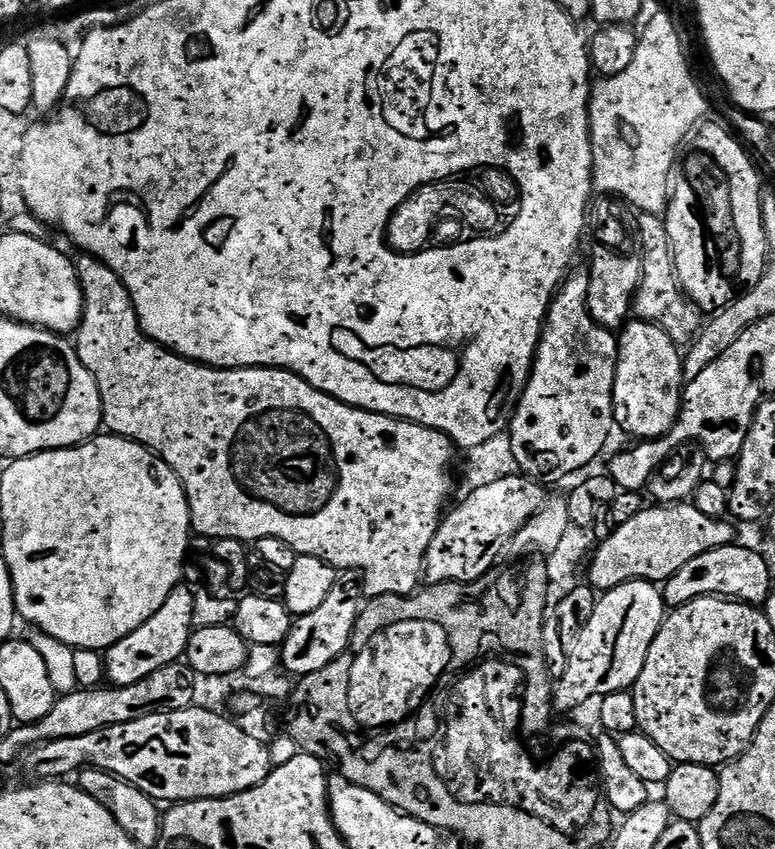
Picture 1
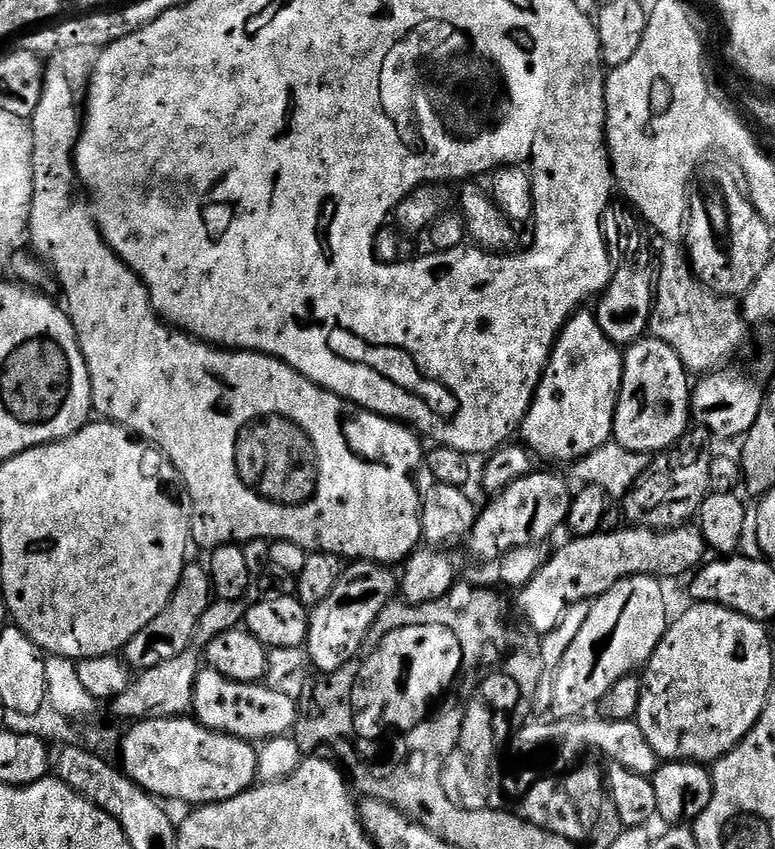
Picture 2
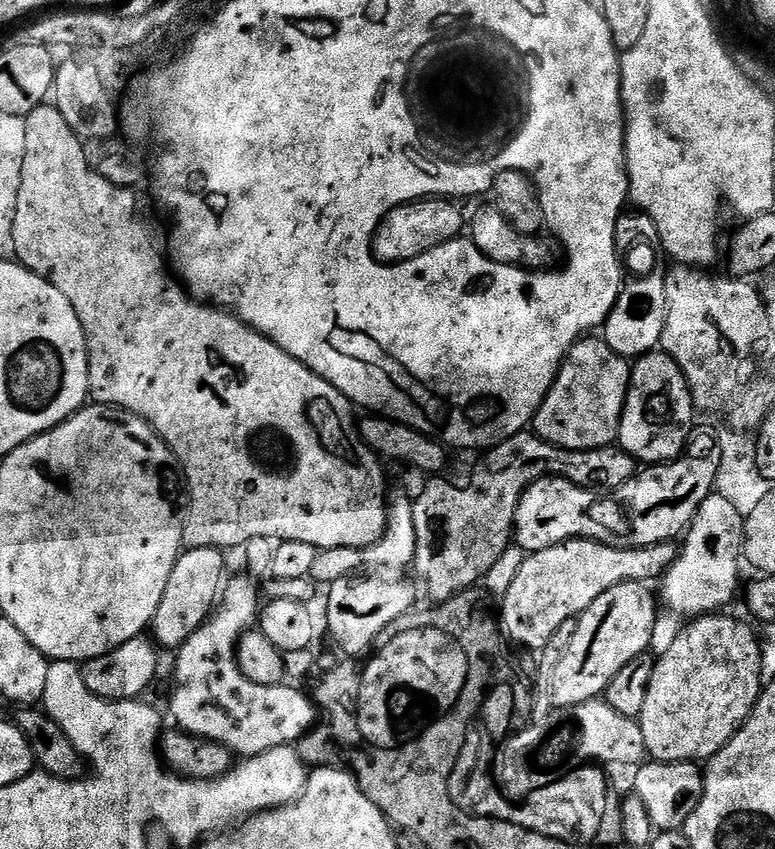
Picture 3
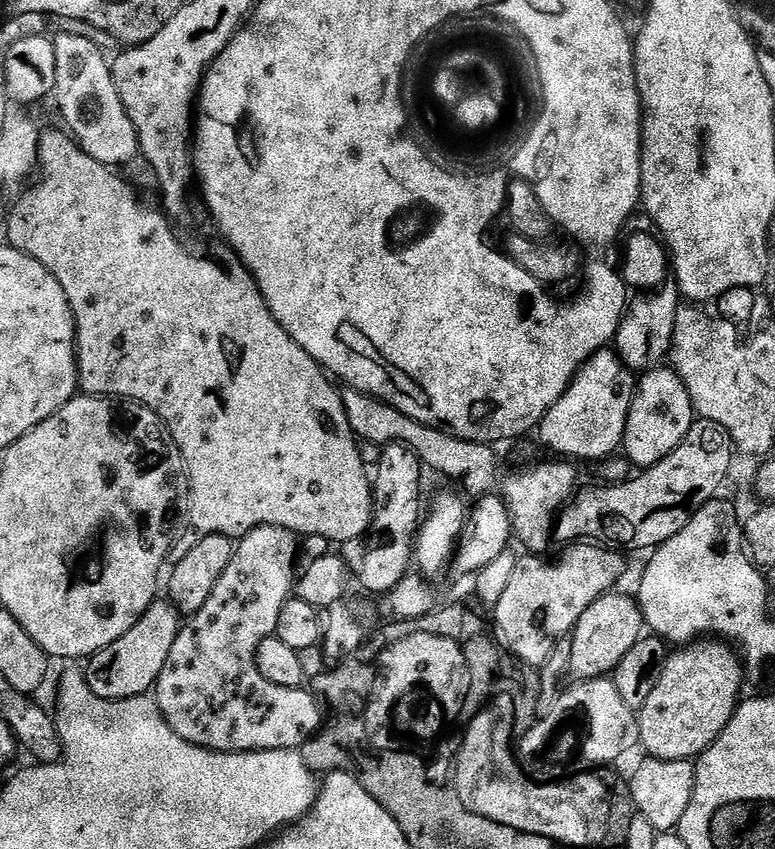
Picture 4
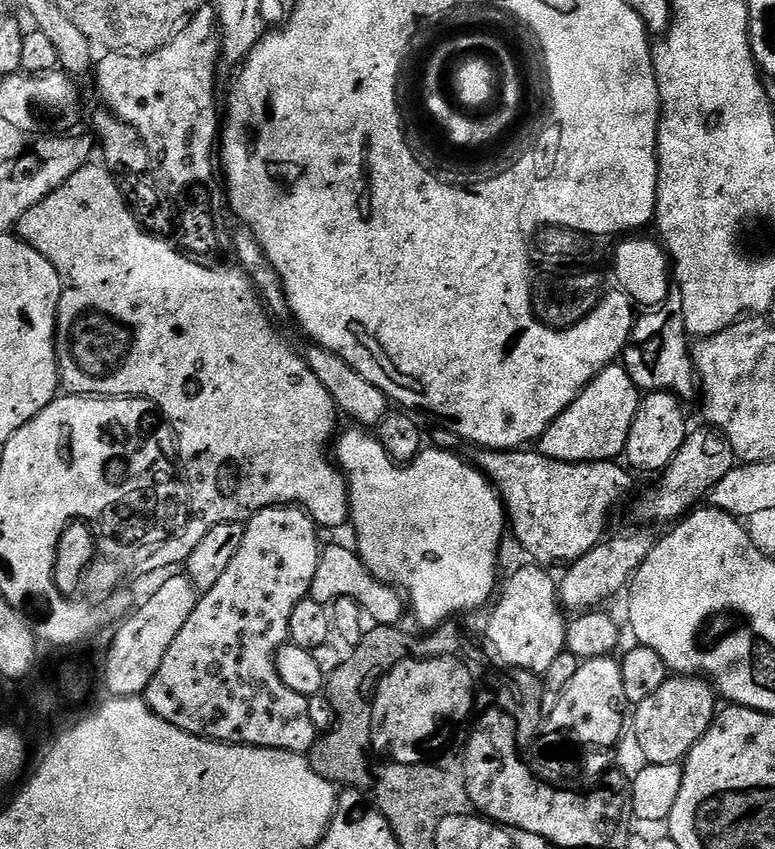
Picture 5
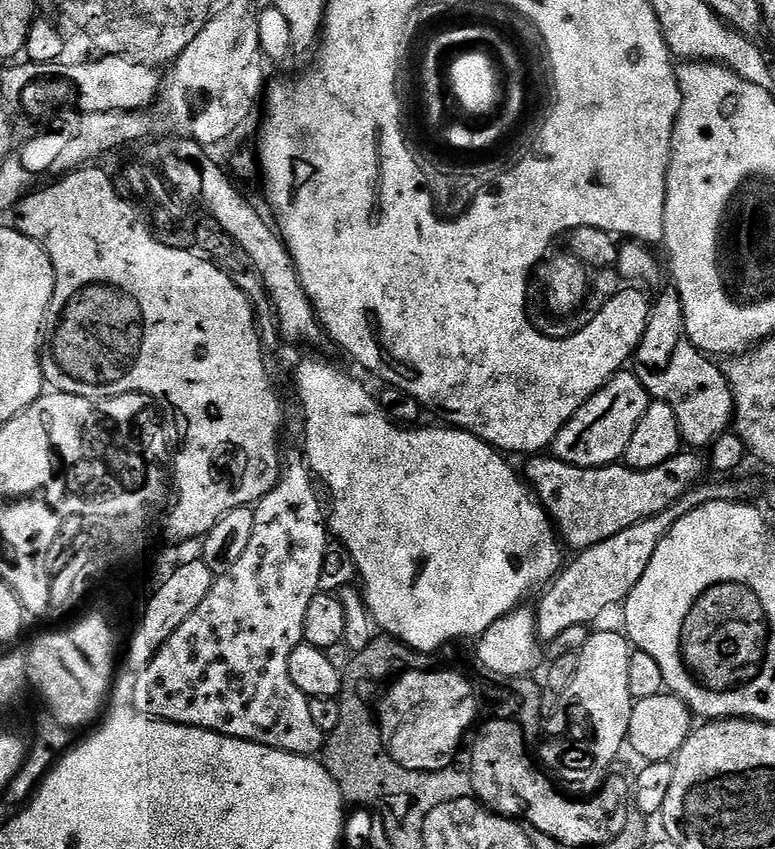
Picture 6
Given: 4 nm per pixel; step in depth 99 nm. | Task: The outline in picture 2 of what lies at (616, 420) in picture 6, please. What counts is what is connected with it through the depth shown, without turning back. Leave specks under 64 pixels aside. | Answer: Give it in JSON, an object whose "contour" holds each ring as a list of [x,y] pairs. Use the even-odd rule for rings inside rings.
{"contour":[[[578,310],[573,314],[564,328],[560,332],[560,336],[556,340],[556,345],[552,347],[552,353],[548,359],[548,364],[544,368],[544,376],[540,379],[540,385],[536,388],[536,393],[532,399],[532,404],[528,408],[528,413],[524,415],[524,422],[520,425],[518,432],[522,437],[523,443],[526,445],[533,457],[544,460],[553,460],[556,464],[571,465],[573,462],[581,460],[586,454],[590,454],[594,450],[598,450],[598,446],[609,443],[613,439],[612,427],[614,426],[614,418],[616,417],[616,403],[620,397],[620,383],[622,382],[622,374],[624,373],[624,352],[610,338],[606,338],[606,334],[602,334],[602,326],[598,326],[595,315],[588,310]]]}

